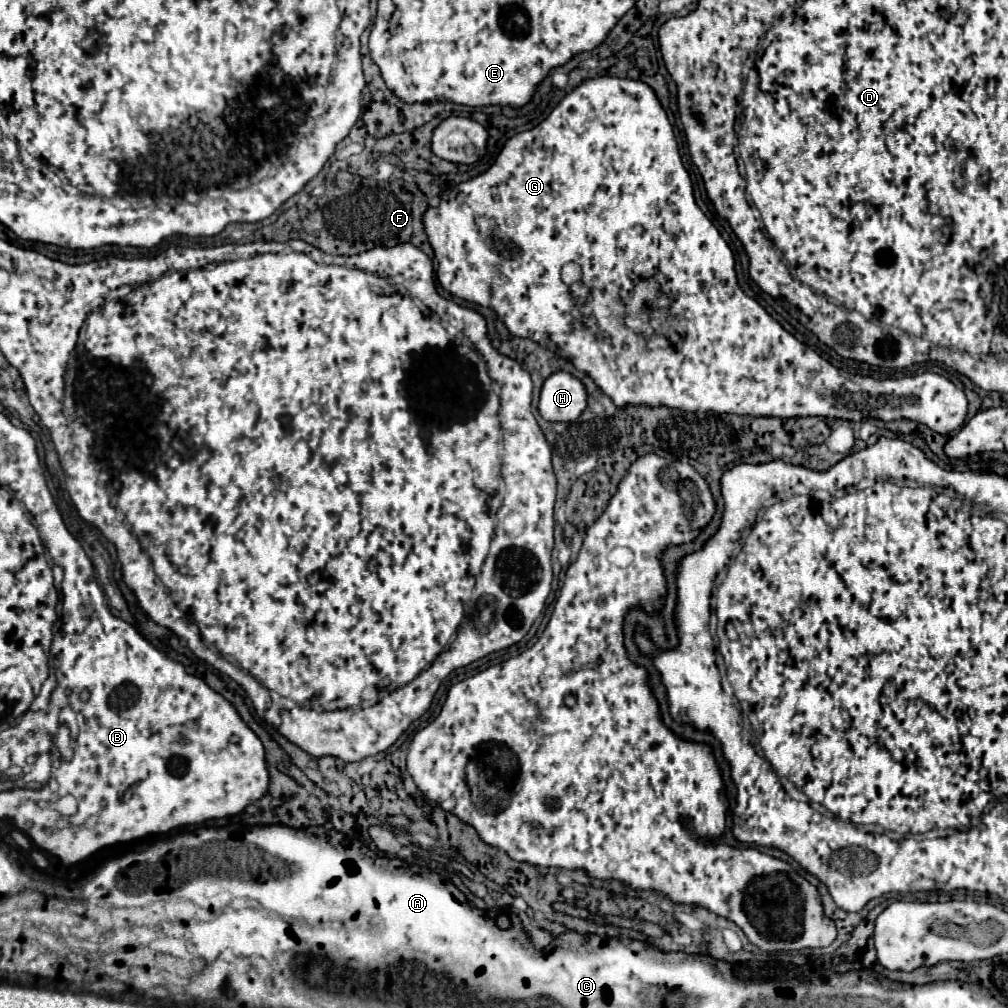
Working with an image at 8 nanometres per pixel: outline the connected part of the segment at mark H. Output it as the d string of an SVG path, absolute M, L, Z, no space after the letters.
M558 371L544 381L538 409L546 421L576 421L586 407L586 387L574 375Z

